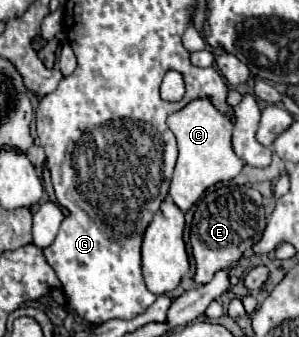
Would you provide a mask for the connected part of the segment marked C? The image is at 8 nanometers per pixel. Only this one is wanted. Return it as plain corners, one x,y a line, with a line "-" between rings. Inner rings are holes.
192,99
184,109
172,113
168,127
178,141
178,161
170,183
170,197
182,211
188,211
208,187
234,179
242,171
244,161
232,149
232,119
206,99

